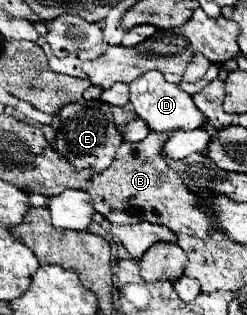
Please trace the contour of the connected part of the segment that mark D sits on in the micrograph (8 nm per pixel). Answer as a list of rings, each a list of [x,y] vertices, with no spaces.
[[[149,70],[143,76],[135,78],[131,84],[131,98],[129,102],[133,104],[135,114],[147,124],[149,130],[155,132],[173,132],[173,130],[195,130],[201,124],[205,124],[205,116],[195,108],[193,98],[183,92],[177,84],[169,84],[163,74],[157,70]]]

